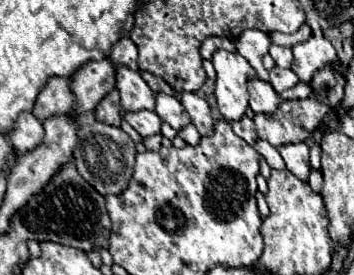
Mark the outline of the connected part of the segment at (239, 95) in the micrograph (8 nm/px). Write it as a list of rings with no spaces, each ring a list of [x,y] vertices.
[[[215,51],[211,59],[217,79],[215,79],[215,101],[221,115],[231,119],[241,119],[247,109],[247,77],[255,75],[253,67],[239,55],[227,51]]]

